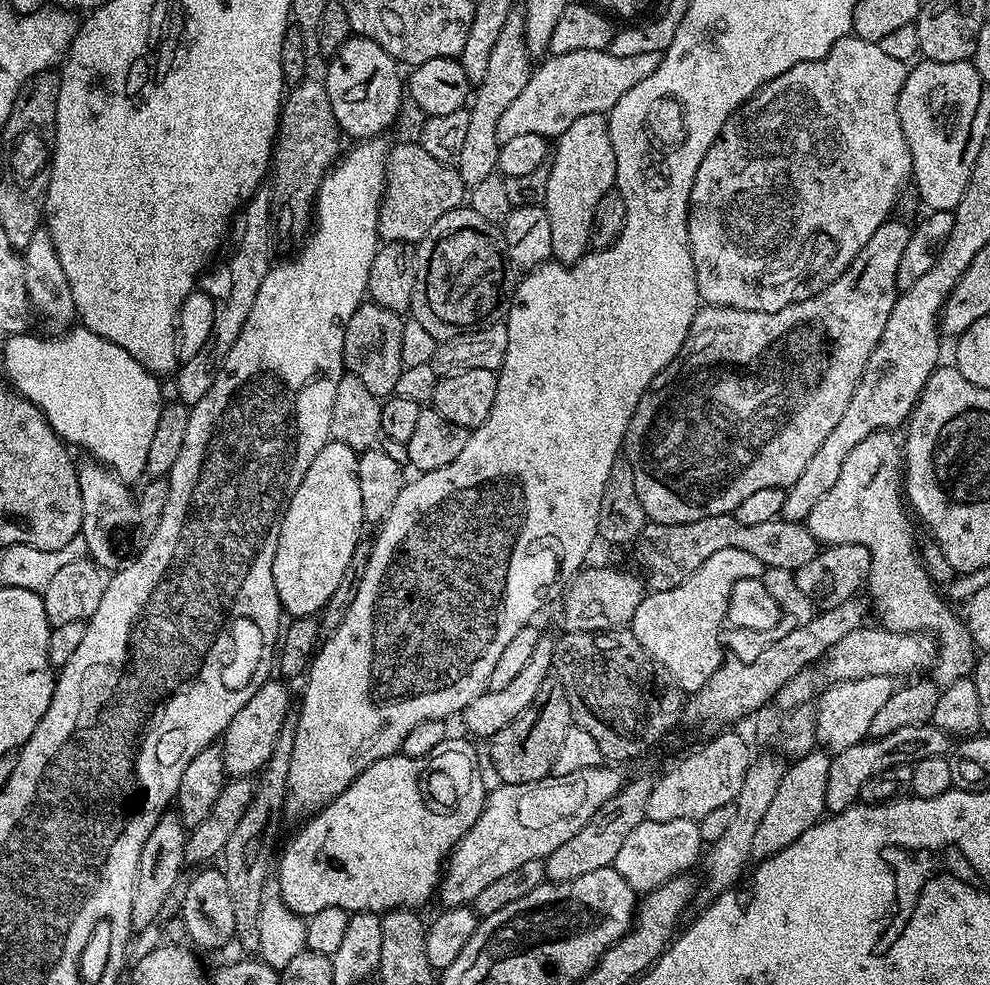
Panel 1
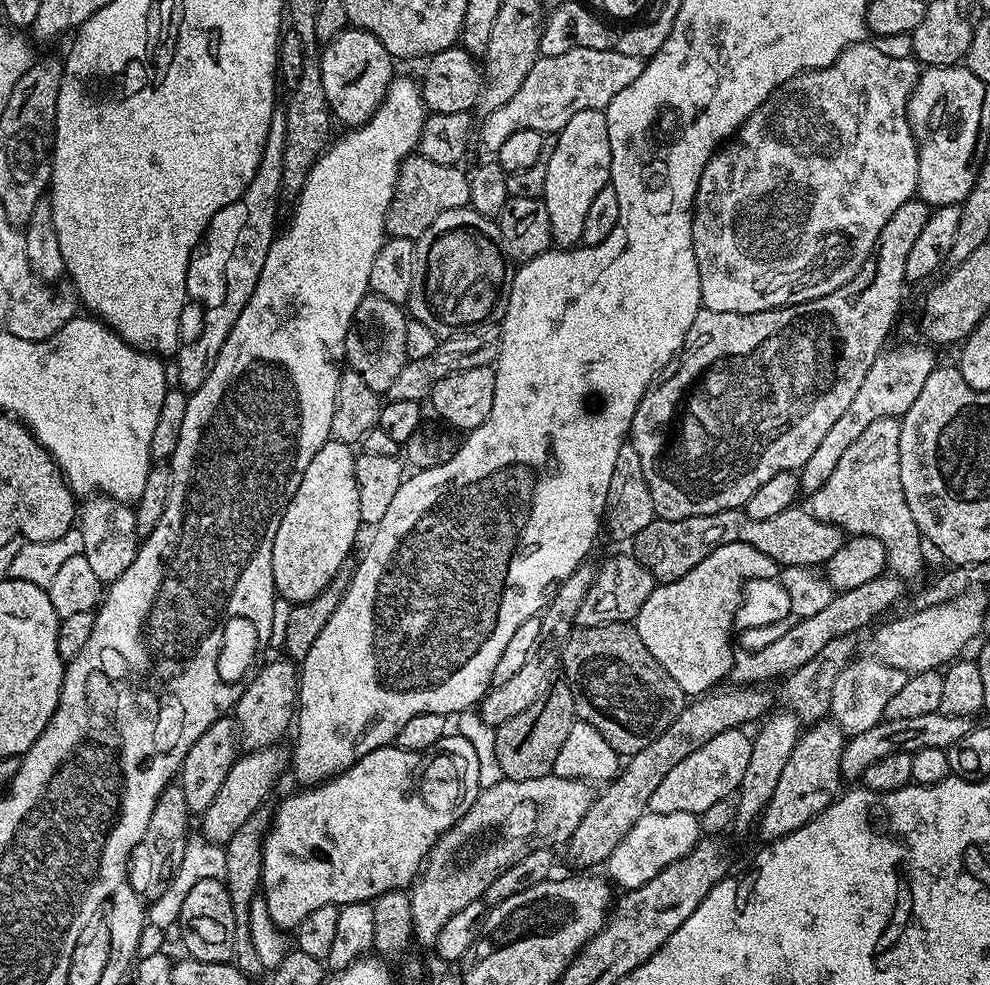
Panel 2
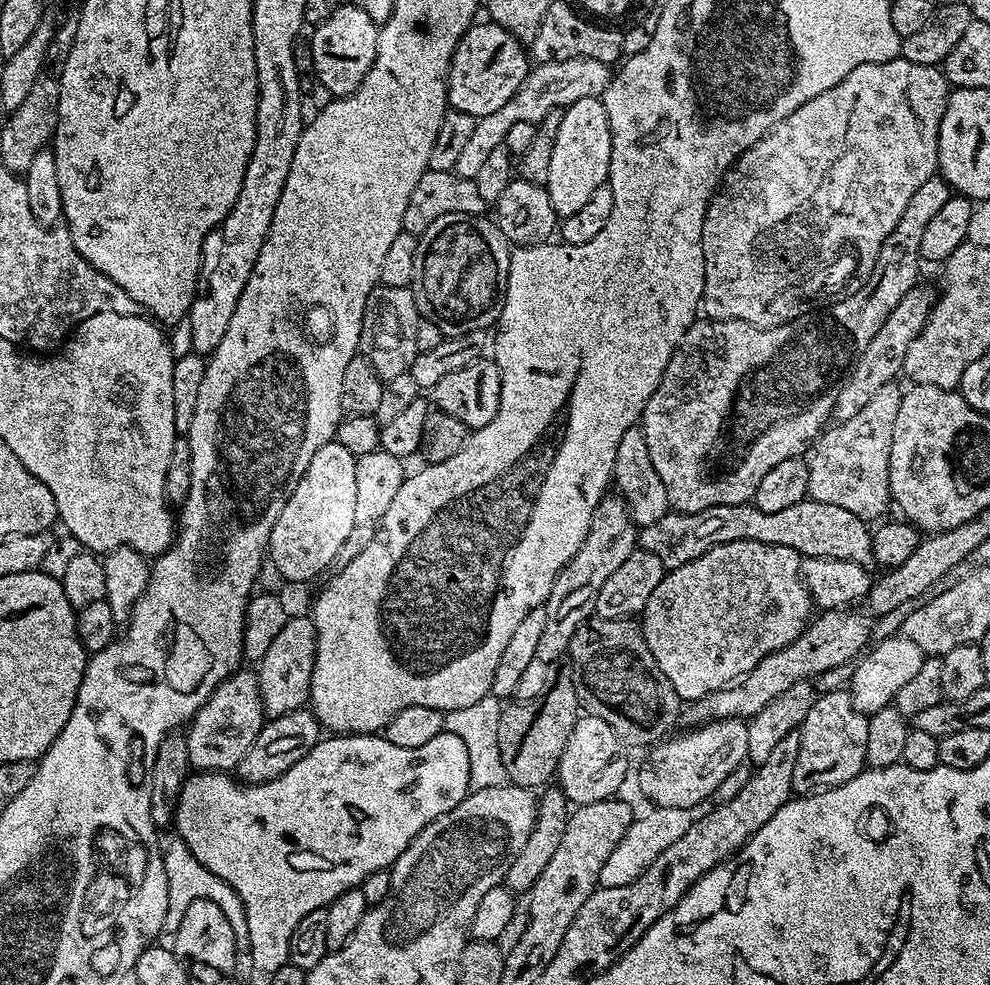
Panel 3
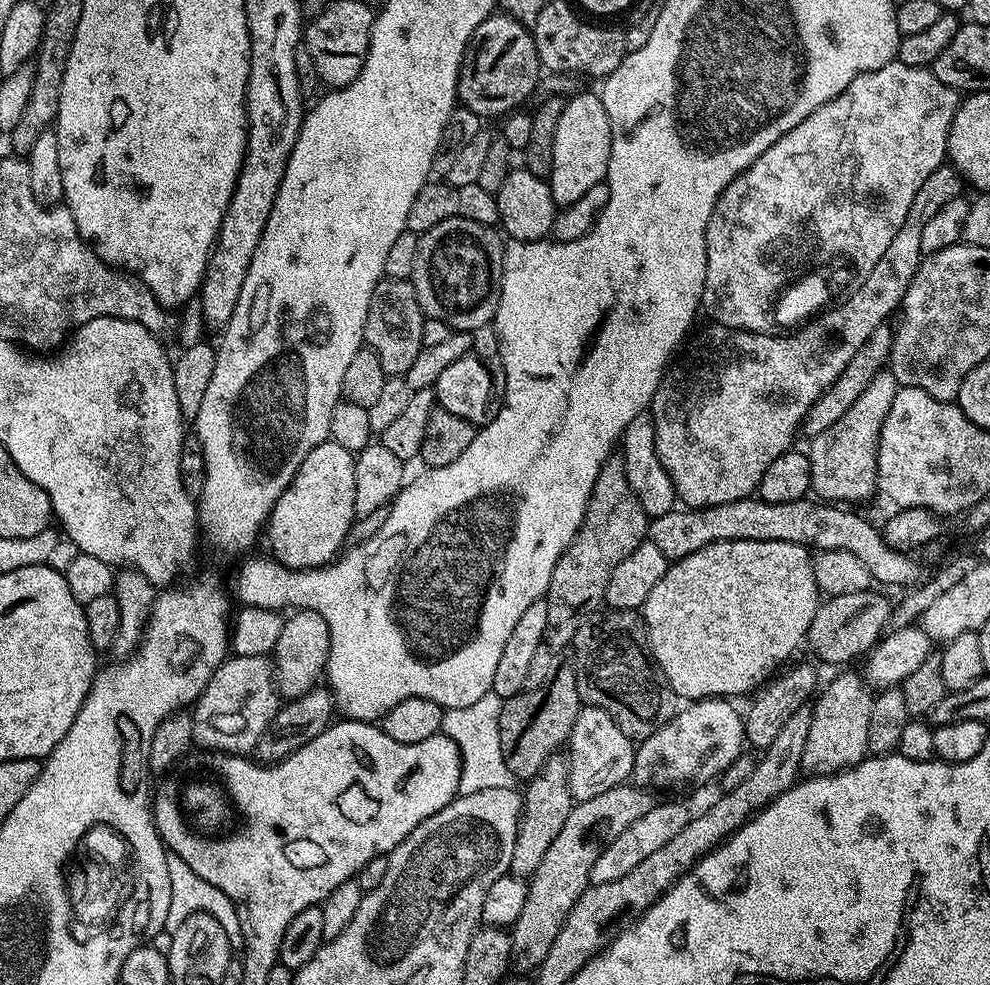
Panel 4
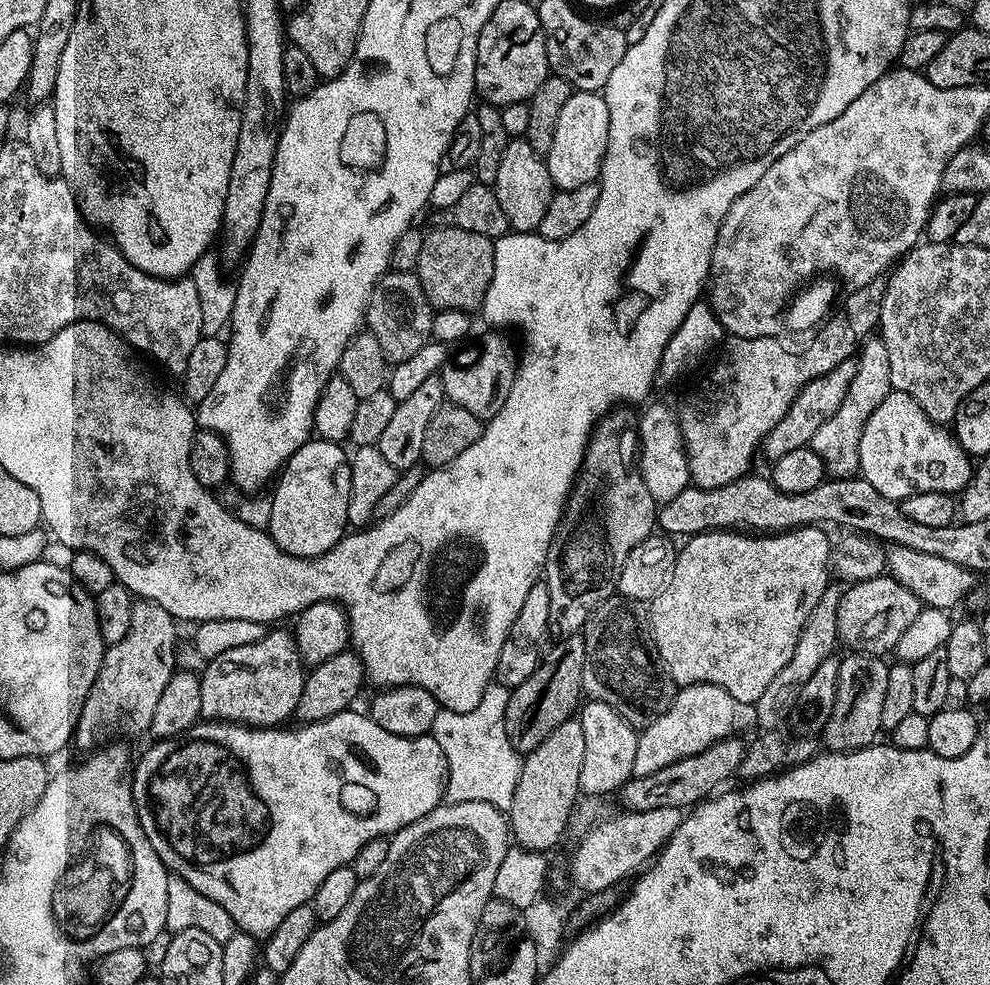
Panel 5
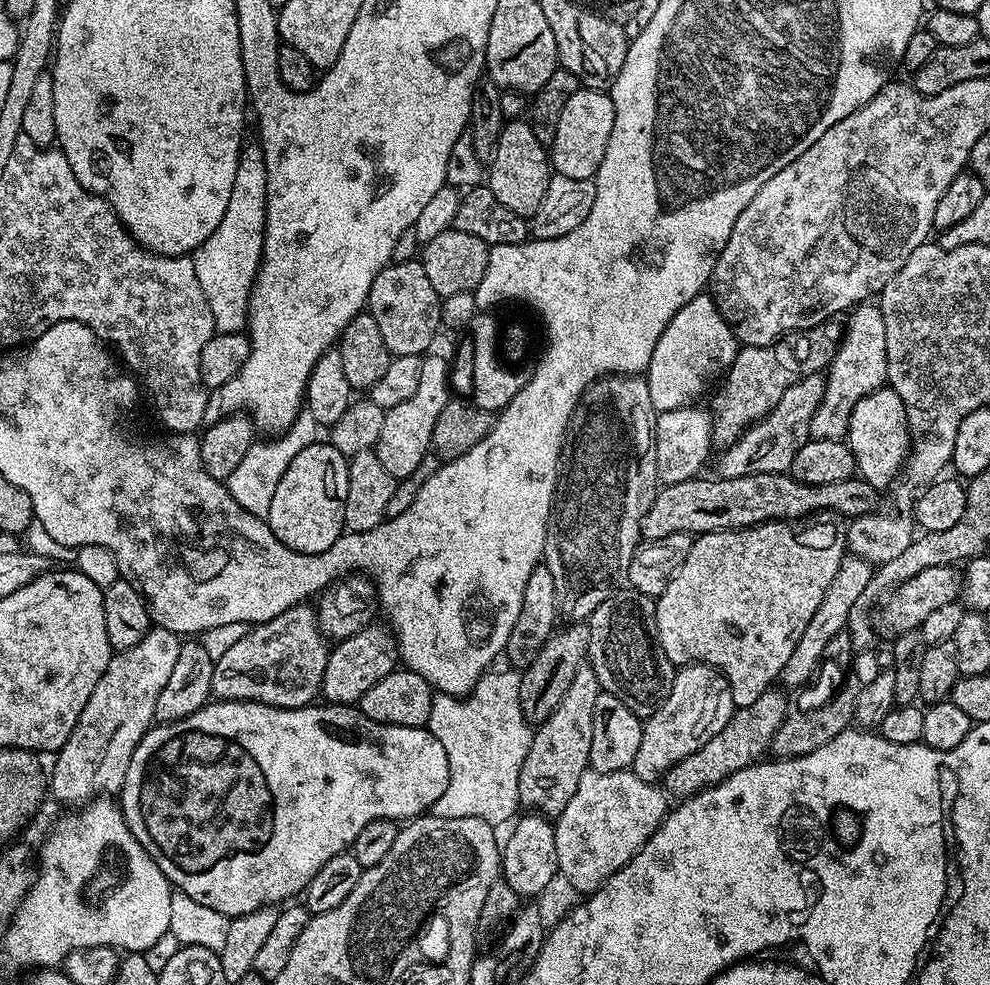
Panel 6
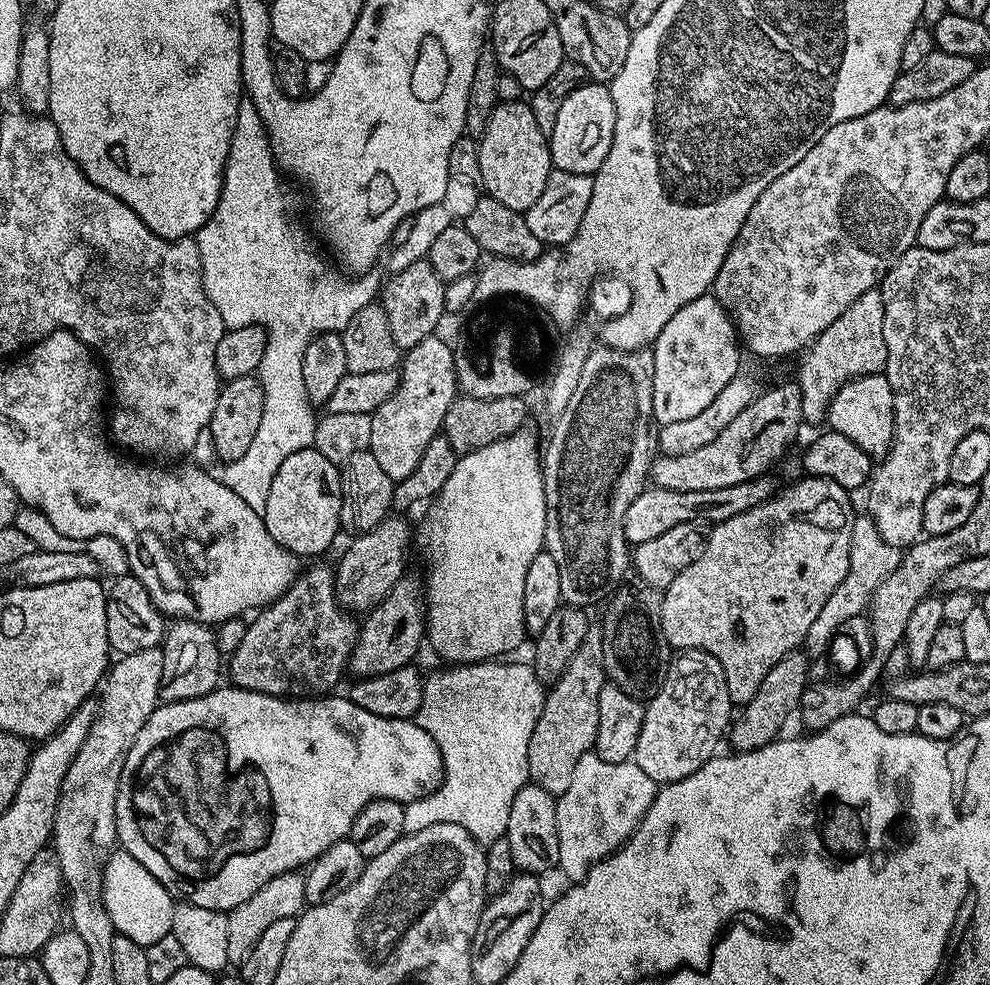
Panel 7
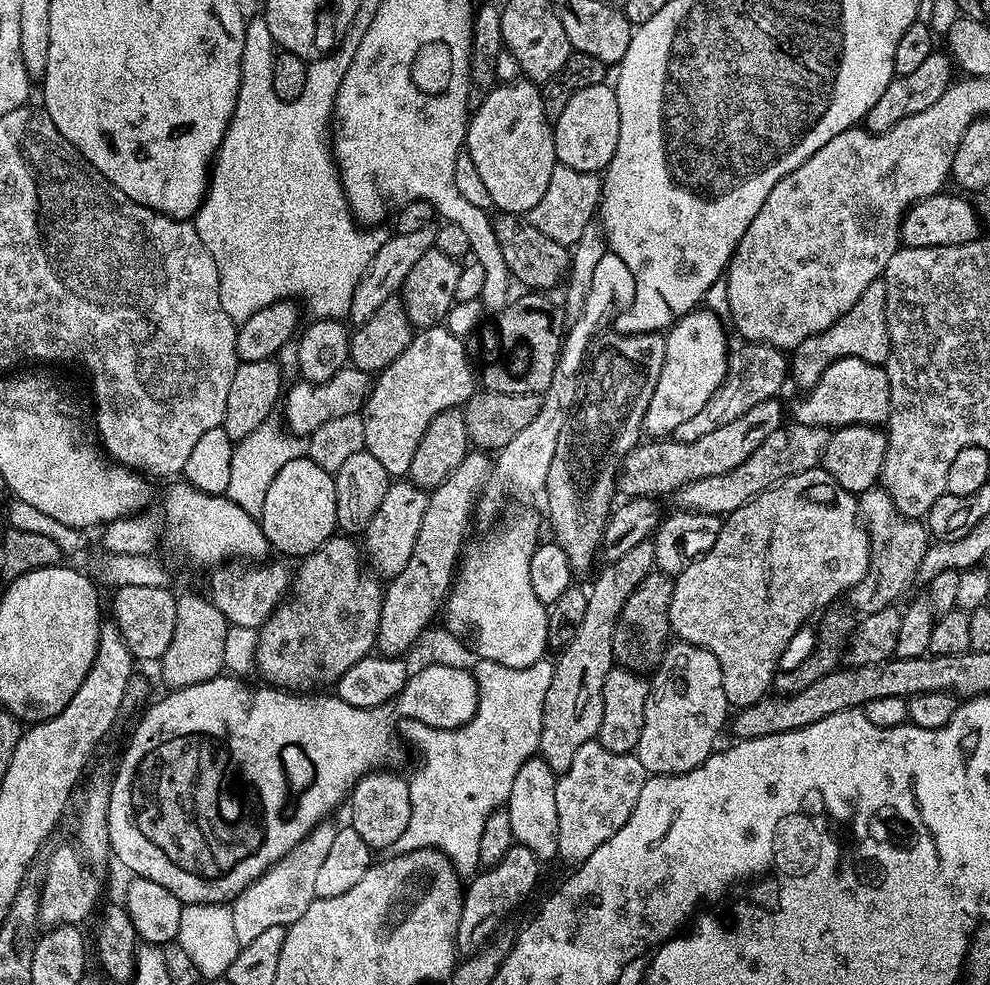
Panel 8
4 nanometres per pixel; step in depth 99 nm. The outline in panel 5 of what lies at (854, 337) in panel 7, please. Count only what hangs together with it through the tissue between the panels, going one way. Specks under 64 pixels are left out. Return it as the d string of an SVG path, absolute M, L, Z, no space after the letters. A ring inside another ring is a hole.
M879 338L865 339L859 349L856 364L857 373L854 374L854 380L846 390L842 404L831 415L830 420L824 422L815 431L810 445L818 454L818 458L824 460L825 473L832 478L854 476L859 473L858 446L862 438L862 430L866 426L870 414L874 414L874 410L878 410L878 406L882 406L882 401L894 390L890 382L890 358L886 354L883 340Z

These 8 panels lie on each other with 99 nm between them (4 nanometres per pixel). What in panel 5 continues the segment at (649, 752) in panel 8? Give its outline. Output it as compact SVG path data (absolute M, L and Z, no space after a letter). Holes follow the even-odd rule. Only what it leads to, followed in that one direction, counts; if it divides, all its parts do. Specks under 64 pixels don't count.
M690 684L681 687L672 699L672 705L658 718L643 725L638 735L638 751L634 754L633 777L653 774L680 759L704 751L711 744L723 740L736 724L738 705L735 698L722 686Z

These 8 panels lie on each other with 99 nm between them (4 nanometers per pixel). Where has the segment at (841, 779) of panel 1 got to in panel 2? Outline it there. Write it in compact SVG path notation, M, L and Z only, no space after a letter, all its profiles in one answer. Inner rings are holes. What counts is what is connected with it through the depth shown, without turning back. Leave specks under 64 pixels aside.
M942 711L934 714L903 716L897 720L885 719L883 722L874 725L870 730L855 733L845 743L841 775L845 781L859 781L870 762L874 762L880 756L890 752L903 750L913 753L922 748L943 748L946 750L950 746L954 746L954 742L958 742L958 738L966 738L966 734L970 734L973 726L974 720L971 716L959 716Z

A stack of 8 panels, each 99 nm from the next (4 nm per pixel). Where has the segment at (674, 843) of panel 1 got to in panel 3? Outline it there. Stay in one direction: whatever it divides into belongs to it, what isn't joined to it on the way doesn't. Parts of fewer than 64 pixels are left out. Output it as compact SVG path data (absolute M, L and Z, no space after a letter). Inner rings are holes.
M703 803L693 808L653 807L648 811L652 812L646 813L645 816L637 815L633 819L625 836L614 846L613 852L602 866L599 887L613 888L634 882L656 861L662 850L674 846L674 842L678 842L678 838L682 838L682 834L686 834L686 830L690 830L690 826L694 826L694 822L706 815L710 808L707 803Z

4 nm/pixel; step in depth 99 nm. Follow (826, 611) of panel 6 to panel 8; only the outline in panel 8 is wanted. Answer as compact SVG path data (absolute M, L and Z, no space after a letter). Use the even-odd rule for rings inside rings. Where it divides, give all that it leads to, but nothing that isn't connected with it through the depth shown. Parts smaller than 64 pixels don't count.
M882 486L859 493L858 511L868 533L868 545L872 547L866 574L853 588L848 589L847 607L856 614L877 612L893 607L896 599L917 579L922 558L930 543L930 533L920 520L904 516L894 506L890 494Z

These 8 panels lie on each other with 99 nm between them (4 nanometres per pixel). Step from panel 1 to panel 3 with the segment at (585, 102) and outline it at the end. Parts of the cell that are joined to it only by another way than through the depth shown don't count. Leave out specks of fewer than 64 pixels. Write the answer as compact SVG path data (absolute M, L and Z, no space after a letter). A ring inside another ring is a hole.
M579 56L573 60L536 64L529 71L520 89L514 94L514 98L510 98L510 102L506 102L506 106L502 106L502 110L494 110L494 114L486 114L477 119L473 134L458 157L454 169L456 175L467 180L475 180L478 169L482 167L482 162L486 162L490 150L503 145L506 130L510 130L510 126L515 126L518 122L530 122L539 125L540 121L545 120L552 112L569 108L574 102L578 102L580 98L603 97L609 83L609 65L603 64L594 58Z

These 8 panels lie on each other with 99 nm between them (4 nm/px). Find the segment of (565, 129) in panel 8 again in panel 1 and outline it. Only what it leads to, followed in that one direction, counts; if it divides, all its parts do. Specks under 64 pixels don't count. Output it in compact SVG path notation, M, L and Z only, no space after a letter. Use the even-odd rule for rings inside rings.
M603 112L586 114L578 118L578 122L570 122L568 129L555 141L550 163L552 166L550 183L546 186L546 198L542 206L550 218L552 255L559 263L571 266L589 251L596 207L607 192L613 191L616 182L616 159L614 158L614 146L610 142L607 115Z

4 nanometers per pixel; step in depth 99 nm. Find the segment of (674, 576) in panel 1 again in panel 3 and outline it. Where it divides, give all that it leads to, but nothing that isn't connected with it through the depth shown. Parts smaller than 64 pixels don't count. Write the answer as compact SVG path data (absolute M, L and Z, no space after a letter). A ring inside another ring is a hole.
M811 498L798 502L798 506L789 506L774 514L758 510L751 502L719 504L704 511L688 513L669 512L650 526L639 529L637 535L639 549L654 553L667 571L685 565L714 546L743 540L762 542L770 546L788 546L802 558L838 558L853 560L865 566L873 563L872 533L869 525L850 514L850 510L842 510L842 506L830 506Z

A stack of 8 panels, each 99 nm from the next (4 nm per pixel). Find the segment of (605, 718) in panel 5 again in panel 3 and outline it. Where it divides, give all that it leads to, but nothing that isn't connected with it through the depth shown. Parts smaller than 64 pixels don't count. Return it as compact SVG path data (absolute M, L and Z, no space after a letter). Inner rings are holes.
M587 714L577 716L574 730L570 730L570 738L566 738L566 746L562 750L558 769L558 787L564 793L565 801L579 806L613 799L628 776L628 756L624 751L626 751L624 741L618 738L618 734L614 734L614 730L610 730L608 723L602 722L602 718Z

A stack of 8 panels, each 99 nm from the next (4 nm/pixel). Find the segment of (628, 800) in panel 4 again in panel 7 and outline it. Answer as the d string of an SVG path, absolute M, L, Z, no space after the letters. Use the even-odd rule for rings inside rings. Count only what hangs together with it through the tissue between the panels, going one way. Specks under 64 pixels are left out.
M797 650L786 654L774 666L770 666L766 678L762 678L762 686L758 686L754 698L750 698L748 704L739 709L738 715L731 721L730 731L727 733L726 740L738 752L749 752L750 750L759 750L766 746L771 740L777 739L784 728L784 723L792 716L792 711L801 707L805 699L810 683L808 677L808 663L810 657L807 651Z

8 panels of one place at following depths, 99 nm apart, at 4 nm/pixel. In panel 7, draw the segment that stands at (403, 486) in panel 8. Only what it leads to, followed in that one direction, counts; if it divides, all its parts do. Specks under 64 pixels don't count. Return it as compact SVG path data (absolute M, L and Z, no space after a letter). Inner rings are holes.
M390 514L382 522L378 522L378 526L374 526L374 530L355 537L351 541L352 545L341 554L340 565L335 565L334 568L336 601L339 602L341 609L353 614L371 612L372 608L378 606L378 602L382 602L386 598L386 594L390 594L393 586L405 575L404 555L408 552L408 544L410 548L410 541L413 539L414 532L411 527L408 529L408 524L404 519L403 515Z

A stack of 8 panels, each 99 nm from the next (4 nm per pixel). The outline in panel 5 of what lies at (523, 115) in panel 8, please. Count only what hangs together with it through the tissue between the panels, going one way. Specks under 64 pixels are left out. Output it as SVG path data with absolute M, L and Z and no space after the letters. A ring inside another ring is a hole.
M509 139L502 154L502 162L498 162L498 178L494 191L498 203L506 213L509 229L518 232L536 232L539 229L542 217L546 214L546 206L550 206L554 185L545 157L536 153L528 139Z

